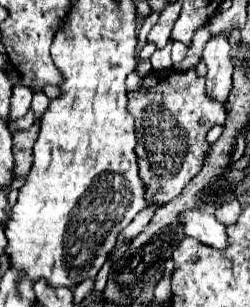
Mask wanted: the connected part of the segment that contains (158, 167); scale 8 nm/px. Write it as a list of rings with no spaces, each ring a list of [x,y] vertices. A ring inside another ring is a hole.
[[[159,71],[153,77],[147,75],[141,89],[131,93],[127,99],[127,109],[135,119],[139,175],[147,183],[147,197],[161,199],[161,203],[165,203],[161,189],[179,189],[181,193],[201,171],[203,159],[209,151],[205,135],[213,125],[225,123],[225,107],[207,99],[201,79],[175,71]],[[151,83],[155,97],[149,97]]]

